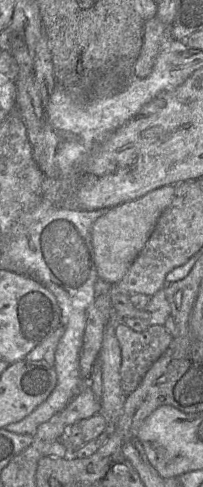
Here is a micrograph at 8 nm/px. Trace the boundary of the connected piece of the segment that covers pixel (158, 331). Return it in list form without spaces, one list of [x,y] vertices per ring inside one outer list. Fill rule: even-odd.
[[[117,321],[114,328],[122,356],[120,368],[121,386],[125,395],[129,395],[138,387],[153,363],[167,350],[173,336],[164,325],[150,325],[146,330],[136,332],[122,321]]]

